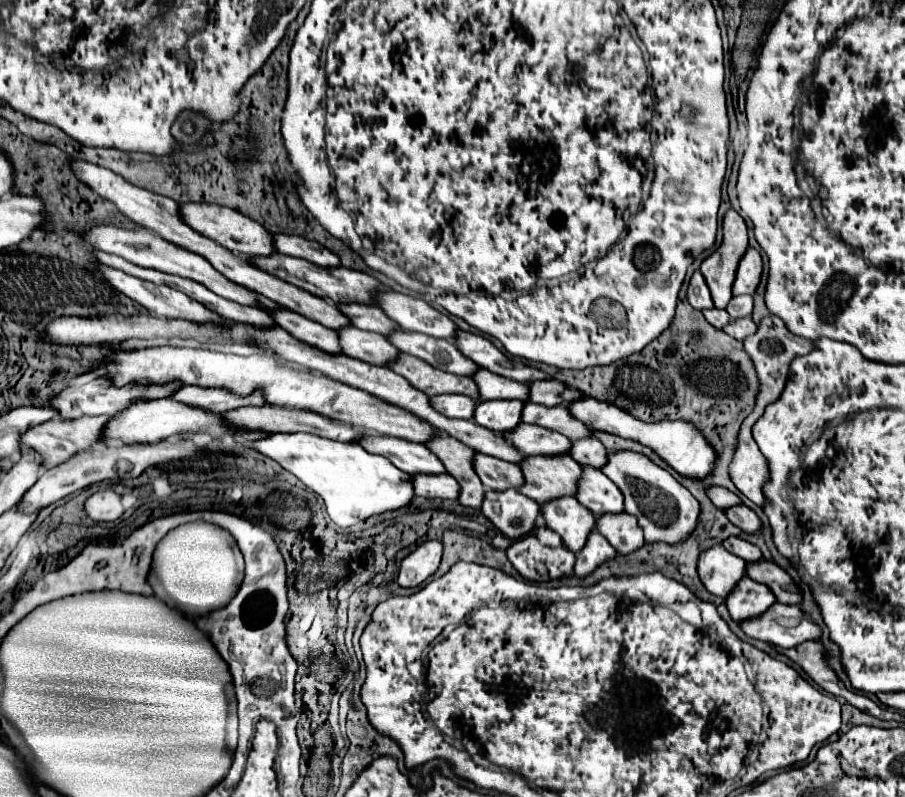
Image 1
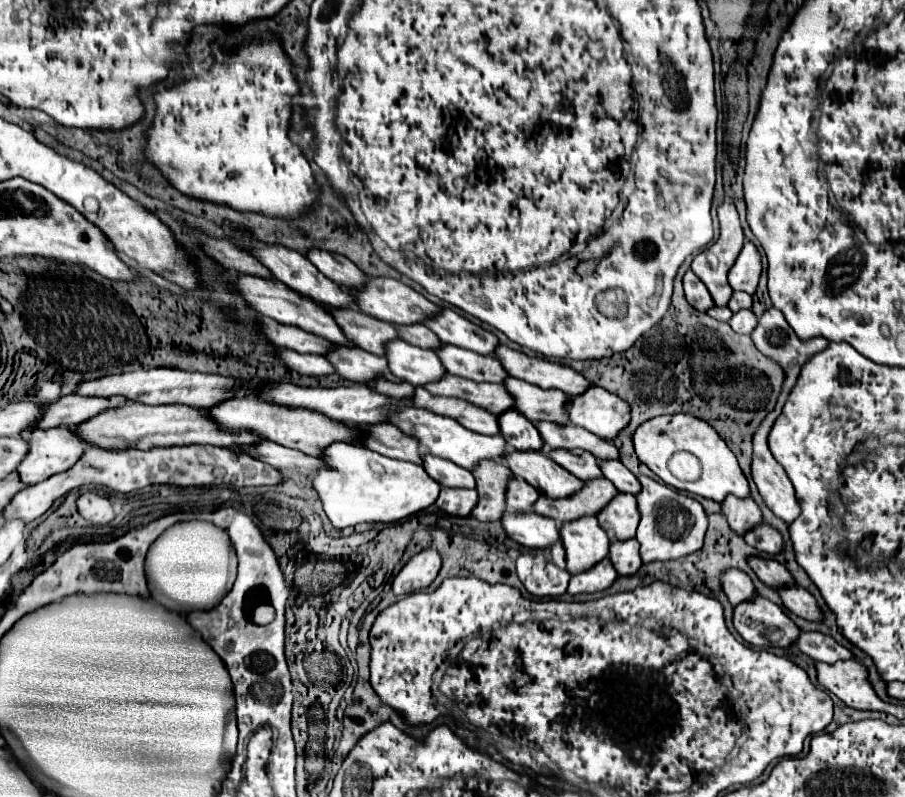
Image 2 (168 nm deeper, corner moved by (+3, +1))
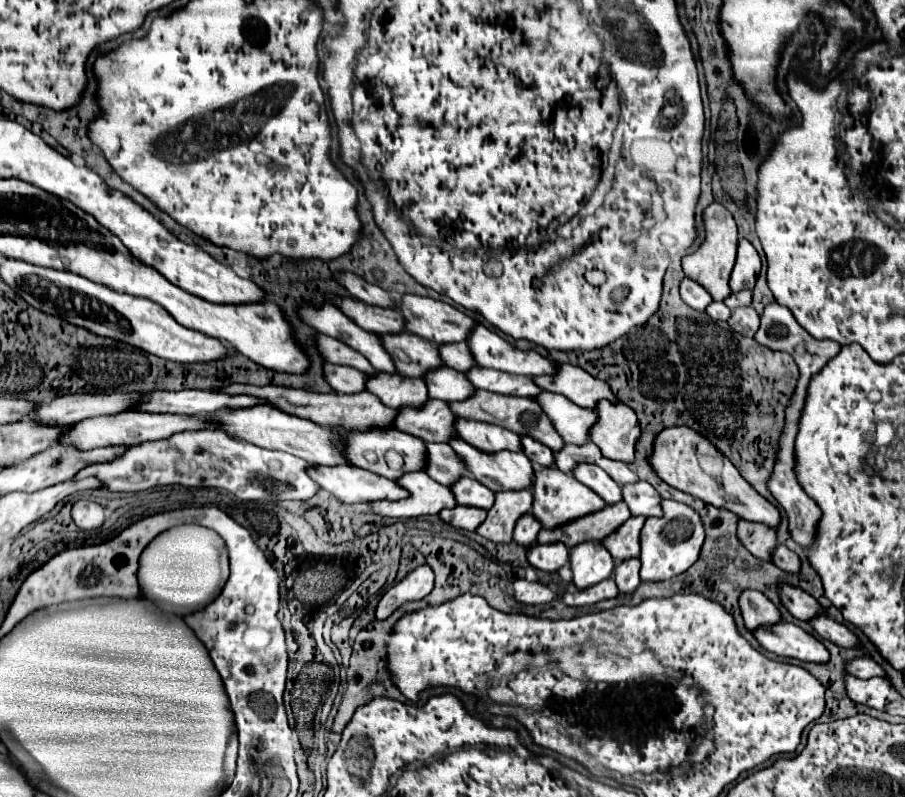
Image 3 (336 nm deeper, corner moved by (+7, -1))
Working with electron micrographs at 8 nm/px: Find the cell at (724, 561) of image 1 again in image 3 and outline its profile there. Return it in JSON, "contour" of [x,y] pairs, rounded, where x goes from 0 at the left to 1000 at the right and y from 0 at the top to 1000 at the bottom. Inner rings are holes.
{"contour":[[[825,740],[817,748],[817,763],[821,780],[828,790],[834,790],[836,785],[852,785],[863,780],[863,770],[856,763],[856,758],[841,743]]]}

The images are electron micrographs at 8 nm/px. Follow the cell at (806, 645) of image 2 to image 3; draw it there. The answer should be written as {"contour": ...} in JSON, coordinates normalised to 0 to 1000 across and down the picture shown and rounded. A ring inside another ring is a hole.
{"contour":[[[940,826],[934,833],[936,846],[947,848],[947,851],[965,851],[965,848],[978,848],[971,833],[967,833],[962,826]]]}

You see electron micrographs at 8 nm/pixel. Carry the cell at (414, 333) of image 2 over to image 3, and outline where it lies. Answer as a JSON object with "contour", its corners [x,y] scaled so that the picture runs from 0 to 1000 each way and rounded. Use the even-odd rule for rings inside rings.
{"contour":[[[514,429],[507,432],[485,432],[485,444],[490,447],[492,459],[498,459],[507,467],[516,467],[525,459],[525,452]]]}

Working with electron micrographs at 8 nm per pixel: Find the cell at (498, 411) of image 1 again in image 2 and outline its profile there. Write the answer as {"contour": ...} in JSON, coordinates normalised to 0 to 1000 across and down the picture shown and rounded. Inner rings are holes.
{"contour":[[[565,514],[565,519],[551,522],[551,535],[556,550],[560,550],[560,557],[569,565],[591,565],[596,567],[600,562],[600,550],[593,542],[593,537],[571,514]]]}

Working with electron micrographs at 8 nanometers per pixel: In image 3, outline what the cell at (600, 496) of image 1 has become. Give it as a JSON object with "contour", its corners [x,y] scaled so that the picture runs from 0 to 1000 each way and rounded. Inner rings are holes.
{"contour":[[[697,647],[693,657],[686,657],[684,665],[675,668],[675,673],[666,678],[666,685],[675,693],[675,698],[682,705],[706,698],[706,668],[710,662],[710,655],[713,655],[710,647]]]}

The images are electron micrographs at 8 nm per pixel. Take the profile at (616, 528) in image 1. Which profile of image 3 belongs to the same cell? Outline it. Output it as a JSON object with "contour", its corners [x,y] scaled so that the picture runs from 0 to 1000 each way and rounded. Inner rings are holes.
{"contour":[[[688,703],[680,710],[680,733],[684,735],[684,743],[702,743],[702,738],[706,735],[708,725],[706,725],[706,713],[708,713],[708,703]]]}

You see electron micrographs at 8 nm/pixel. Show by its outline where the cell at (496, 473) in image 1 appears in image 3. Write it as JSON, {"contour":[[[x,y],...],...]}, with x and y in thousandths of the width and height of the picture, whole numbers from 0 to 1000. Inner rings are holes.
{"contour":[[[582,642],[582,647],[573,647],[573,657],[569,657],[567,675],[582,688],[593,678],[593,668],[596,668],[596,652],[591,652],[587,642]]]}

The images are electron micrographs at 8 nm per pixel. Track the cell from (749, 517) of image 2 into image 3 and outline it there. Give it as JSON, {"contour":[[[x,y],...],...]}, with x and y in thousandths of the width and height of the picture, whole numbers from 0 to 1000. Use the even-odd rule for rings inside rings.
{"contour":[[[819,650],[814,655],[814,673],[830,695],[834,695],[841,703],[852,703],[852,693],[859,685],[854,662],[848,662],[845,657],[836,657],[836,655]]]}

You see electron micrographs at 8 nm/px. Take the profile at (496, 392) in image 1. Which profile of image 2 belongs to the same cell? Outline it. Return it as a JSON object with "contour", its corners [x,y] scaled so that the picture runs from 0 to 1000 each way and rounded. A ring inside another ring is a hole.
{"contour":[[[562,474],[558,479],[560,489],[565,489],[565,494],[569,494],[569,499],[573,499],[573,517],[580,519],[587,529],[611,529],[618,535],[627,535],[629,532],[629,517],[627,517],[627,507],[629,507],[629,497],[620,489],[600,489],[596,484],[589,484],[585,479],[578,477],[569,477]]]}

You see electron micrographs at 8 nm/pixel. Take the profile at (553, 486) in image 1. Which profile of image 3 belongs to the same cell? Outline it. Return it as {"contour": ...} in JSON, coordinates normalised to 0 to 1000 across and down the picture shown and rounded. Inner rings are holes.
{"contour":[[[691,630],[669,632],[666,640],[631,652],[631,657],[622,657],[622,662],[598,662],[596,680],[604,683],[618,678],[631,688],[646,678],[666,678],[671,670],[680,668],[693,652],[693,647],[697,647],[697,642]]]}

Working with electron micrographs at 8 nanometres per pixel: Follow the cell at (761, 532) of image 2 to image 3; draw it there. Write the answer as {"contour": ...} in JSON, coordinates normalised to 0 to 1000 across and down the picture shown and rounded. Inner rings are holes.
{"contour":[[[861,683],[861,685],[856,688],[856,695],[852,695],[852,705],[854,705],[856,710],[870,715],[870,718],[881,718],[883,710],[885,710],[883,698],[881,698],[878,693],[874,693],[874,690],[872,690],[870,685],[865,685],[865,683]]]}

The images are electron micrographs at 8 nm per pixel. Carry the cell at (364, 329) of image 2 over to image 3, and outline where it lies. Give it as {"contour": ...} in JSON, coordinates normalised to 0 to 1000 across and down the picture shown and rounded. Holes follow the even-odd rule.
{"contour":[[[441,417],[441,419],[428,419],[419,422],[423,434],[428,437],[428,444],[434,449],[436,464],[443,472],[467,472],[472,464],[487,459],[487,449],[483,442],[483,432],[467,427],[465,422],[459,422],[454,417]]]}

